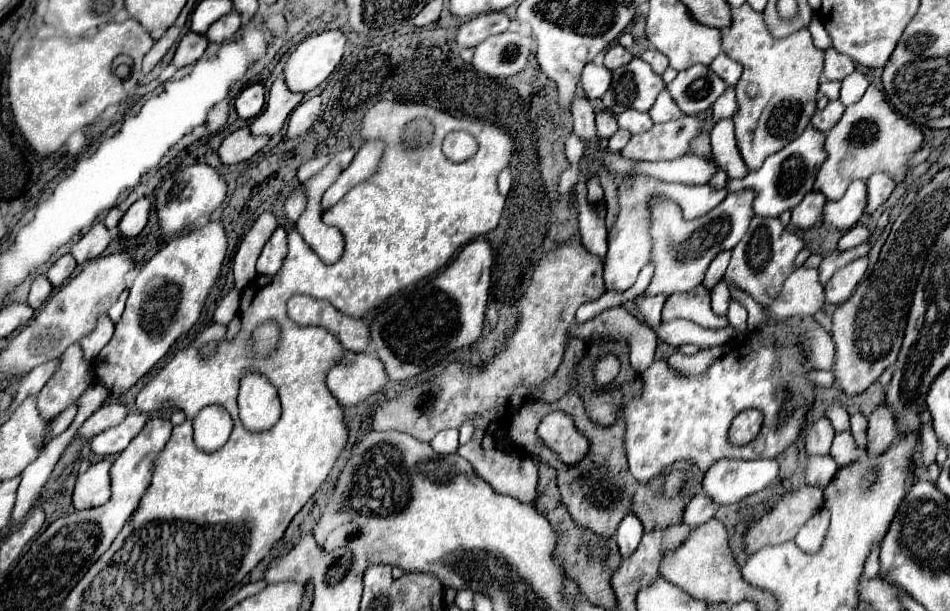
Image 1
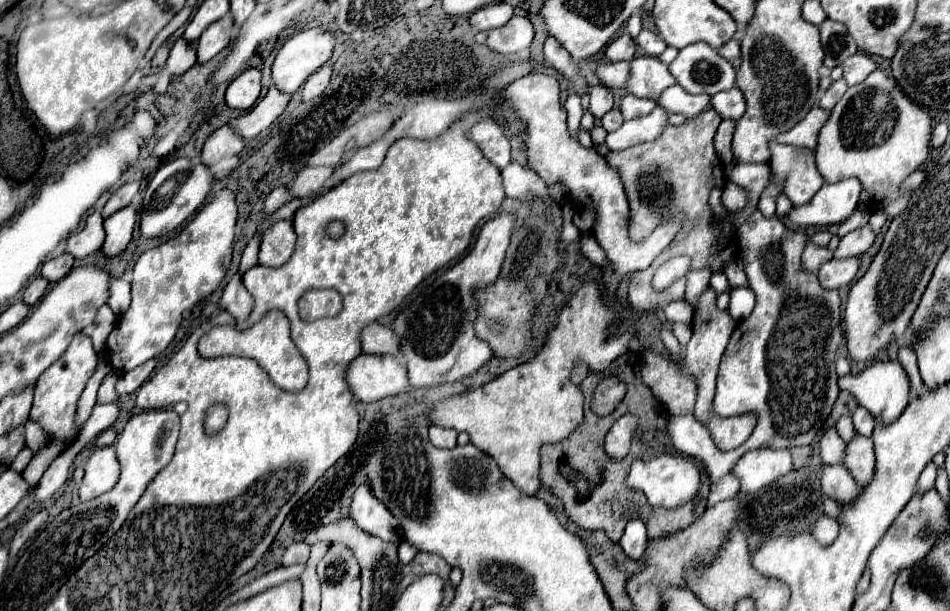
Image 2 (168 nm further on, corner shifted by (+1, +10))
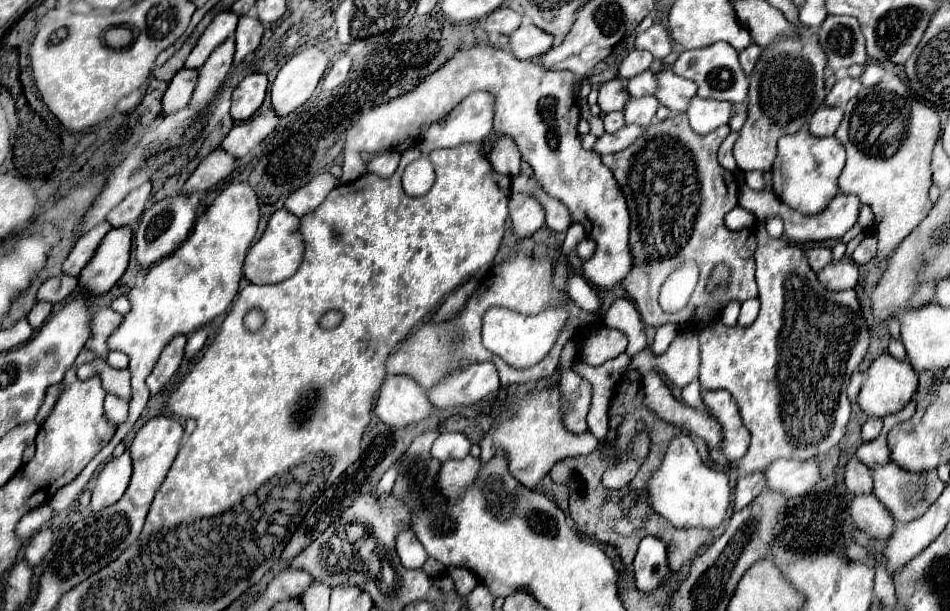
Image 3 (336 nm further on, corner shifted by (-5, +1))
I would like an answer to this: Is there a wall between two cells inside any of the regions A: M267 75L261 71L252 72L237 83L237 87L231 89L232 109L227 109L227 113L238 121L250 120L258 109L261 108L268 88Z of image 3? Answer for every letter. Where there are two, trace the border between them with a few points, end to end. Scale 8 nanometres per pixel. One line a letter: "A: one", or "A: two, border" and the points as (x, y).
A: one

